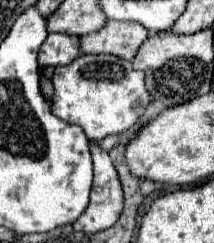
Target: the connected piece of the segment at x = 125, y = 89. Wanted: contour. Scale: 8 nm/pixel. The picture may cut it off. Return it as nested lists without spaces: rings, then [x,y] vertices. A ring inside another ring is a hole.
[[[81,54],[71,64],[55,68],[51,80],[51,112],[67,124],[81,126],[91,142],[99,142],[109,134],[119,134],[135,126],[151,100],[143,84],[143,74],[133,70],[129,60],[111,54]]]

